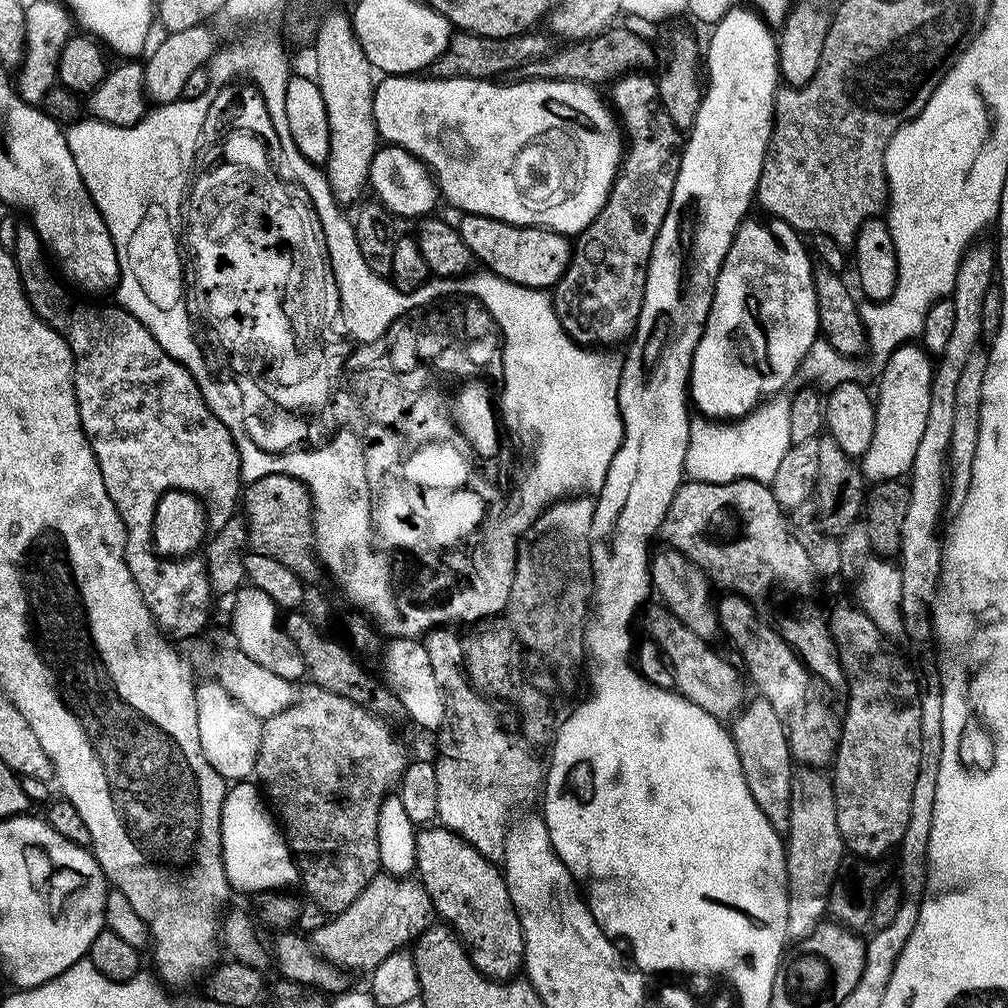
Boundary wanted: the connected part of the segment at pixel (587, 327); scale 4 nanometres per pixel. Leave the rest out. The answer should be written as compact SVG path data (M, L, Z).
M629 74L620 77L611 85L612 100L610 96L610 104L614 109L615 115L618 117L619 123L622 125L623 135L626 137L626 151L623 161L620 165L620 173L616 175L616 180L612 183L610 194L606 198L606 202L602 206L602 210L594 218L594 222L590 222L590 226L586 226L575 237L572 244L572 257L566 266L566 270L562 274L560 281L556 283L554 291L551 293L552 305L556 311L556 316L560 320L560 324L564 327L564 333L575 340L581 346L591 346L596 350L611 349L611 344L623 345L625 342L631 341L638 322L638 314L642 310L642 298L646 294L646 274L650 266L650 254L654 250L654 242L658 238L658 230L662 230L662 222L666 218L666 210L670 210L670 198L674 194L674 182L678 182L678 170L680 169L680 153L682 151L682 132L674 126L674 122L670 120L666 110L663 109L662 102L659 100L659 90L657 81L650 78L648 74Z

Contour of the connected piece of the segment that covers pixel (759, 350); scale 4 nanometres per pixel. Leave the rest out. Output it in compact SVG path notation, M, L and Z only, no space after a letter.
M748 218L740 225L740 229L734 234L734 242L726 254L726 258L720 267L720 273L716 279L716 289L712 299L712 309L708 315L708 321L704 327L702 338L694 352L692 359L692 378L690 381L690 400L693 405L701 408L703 415L708 418L715 418L720 422L735 422L753 412L761 404L779 397L780 392L795 376L801 371L806 354L810 346L818 339L820 332L820 319L816 309L816 291L812 281L813 261L808 261L808 252L804 249L801 233L790 227L786 222L771 218L764 220L752 220Z

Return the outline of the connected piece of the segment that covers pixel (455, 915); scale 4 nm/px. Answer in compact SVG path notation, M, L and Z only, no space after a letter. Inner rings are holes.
M424 826L416 833L414 872L430 898L435 915L439 919L441 916L445 920L441 921L459 937L473 967L482 977L507 982L521 971L524 939L501 869L492 864L495 863L489 862L449 828Z

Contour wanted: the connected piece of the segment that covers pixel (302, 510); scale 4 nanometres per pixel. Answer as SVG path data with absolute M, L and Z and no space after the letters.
M266 474L266 478L251 481L242 492L242 516L248 519L248 536L261 556L283 560L286 566L299 569L300 564L314 556L316 545L316 511L312 508L312 494L306 484L286 474Z

